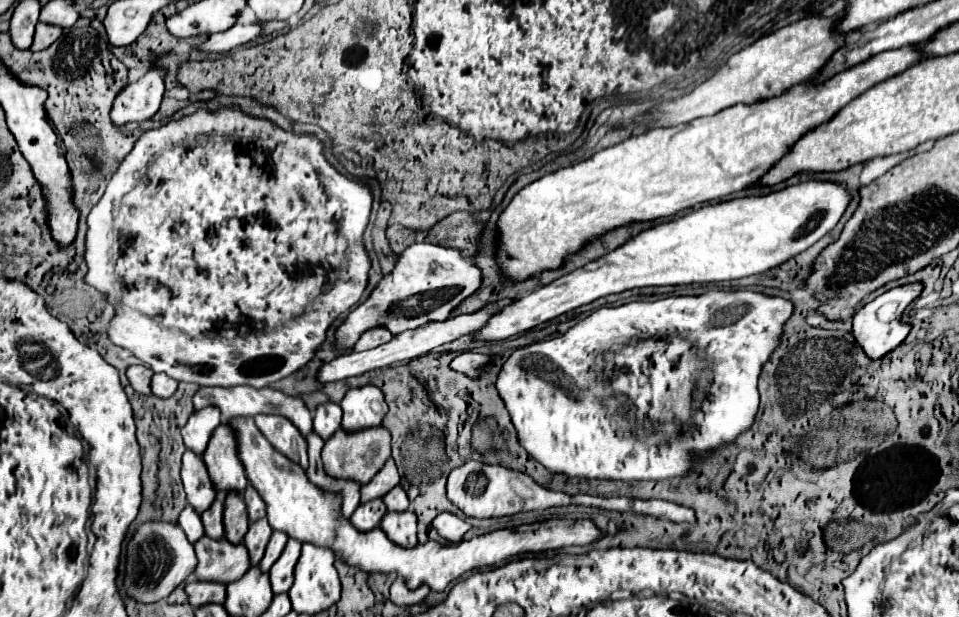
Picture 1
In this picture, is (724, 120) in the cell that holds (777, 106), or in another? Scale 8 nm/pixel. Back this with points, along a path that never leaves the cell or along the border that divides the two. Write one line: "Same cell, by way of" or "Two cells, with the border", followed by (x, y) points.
Same cell, by way of (748, 128)

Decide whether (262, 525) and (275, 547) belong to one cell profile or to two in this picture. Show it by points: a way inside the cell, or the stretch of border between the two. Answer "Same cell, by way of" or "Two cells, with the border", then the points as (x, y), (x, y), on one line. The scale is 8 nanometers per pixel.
Two cells, with the border (257, 566), (260, 564), (260, 561), (264, 556), (266, 547), (268, 546), (273, 531)

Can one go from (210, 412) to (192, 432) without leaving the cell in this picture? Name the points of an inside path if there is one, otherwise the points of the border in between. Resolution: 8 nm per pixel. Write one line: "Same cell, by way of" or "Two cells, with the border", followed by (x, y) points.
Same cell, by way of (202, 422)

